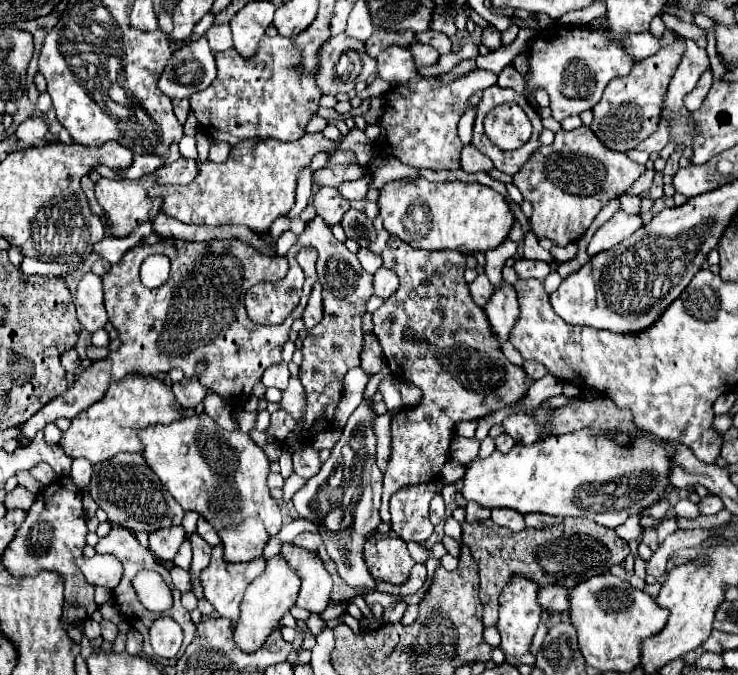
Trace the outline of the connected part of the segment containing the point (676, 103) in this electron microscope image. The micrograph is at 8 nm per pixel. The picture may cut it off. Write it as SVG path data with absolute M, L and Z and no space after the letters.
M685 38L685 52L681 56L681 62L673 74L673 80L669 84L663 112L671 112L675 108L683 106L683 98L687 92L691 92L701 78L701 74L709 68L709 56L707 50L699 48L693 40Z

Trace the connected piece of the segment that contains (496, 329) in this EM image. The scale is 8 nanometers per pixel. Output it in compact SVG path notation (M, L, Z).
M503 282L495 294L491 296L489 304L485 306L485 314L489 320L489 326L493 328L493 336L499 344L507 342L511 328L515 326L515 320L519 318L519 304L517 294L511 284Z

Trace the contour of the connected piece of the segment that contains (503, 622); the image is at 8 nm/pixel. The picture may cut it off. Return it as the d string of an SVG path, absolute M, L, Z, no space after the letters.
M515 576L501 592L499 596L499 622L497 622L497 630L501 634L501 644L499 648L505 654L511 656L521 656L529 650L531 640L537 632L539 626L539 618L541 618L541 608L537 604L537 590L539 586L535 586L531 580Z

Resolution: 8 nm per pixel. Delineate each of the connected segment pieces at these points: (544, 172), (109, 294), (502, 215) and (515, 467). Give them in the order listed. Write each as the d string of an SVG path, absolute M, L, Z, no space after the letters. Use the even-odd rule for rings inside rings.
M579 126L571 132L559 130L555 134L555 142L551 146L539 146L531 154L531 160L527 160L527 164L523 164L523 168L519 168L519 172L513 176L513 184L521 190L523 198L527 202L531 202L531 206L533 206L531 226L533 226L533 232L537 234L537 238L545 236L545 238L553 240L557 246L567 246L569 242L579 240L585 234L585 230L591 226L591 222L595 220L599 210L609 200L625 194L629 190L629 186L643 172L645 172L643 164L633 162L631 158L627 158L627 154L619 154L619 152L609 150L607 146L603 146L597 140L597 136L591 132L591 128Z
M177 240L175 244L163 242L155 246L135 246L125 254L121 264L111 266L111 270L103 276L103 292L105 292L105 310L109 312L109 322L119 330L119 338L123 340L121 348L111 352L107 358L91 362L91 366L75 380L71 388L67 388L61 396L45 404L35 416L31 416L21 426L21 436L27 440L33 440L39 430L43 430L49 422L55 422L59 418L75 418L79 412L87 410L91 404L99 402L103 394L107 392L111 380L119 382L127 374L139 374L139 376L155 376L161 372L169 372L171 368L181 368L185 376L195 376L197 362L205 362L203 374L199 374L201 386L215 390L231 408L243 406L251 398L251 390L257 382L261 382L263 372L281 362L281 348L289 340L291 332L291 320L285 320L281 326L255 326L245 312L245 292L259 282L267 280L281 280L287 274L287 258L285 256L265 256L259 250L251 248L249 244L241 240L225 240L223 248L215 248L213 242L183 242ZM167 252L167 258L171 260L171 276L169 286L161 286L157 290L149 290L139 280L139 268L143 260L151 254Z
M425 178L417 180L395 180L381 188L379 196L379 214L383 216L383 226L391 236L397 236L411 244L413 248L423 250L445 250L453 248L463 254L475 254L485 252L491 248L497 248L511 232L515 224L515 216L509 210L507 200L495 192L493 188L487 188L477 182L429 182Z
M579 430L571 434L549 436L531 446L515 444L511 452L493 452L489 458L475 458L463 476L463 496L467 500L479 502L485 508L511 508L525 514L543 512L553 516L585 516L601 526L615 528L623 524L629 516L655 504L669 486L669 468L675 448L661 446L651 440L633 438L631 444L615 442L617 432L601 432L593 436L589 430Z

